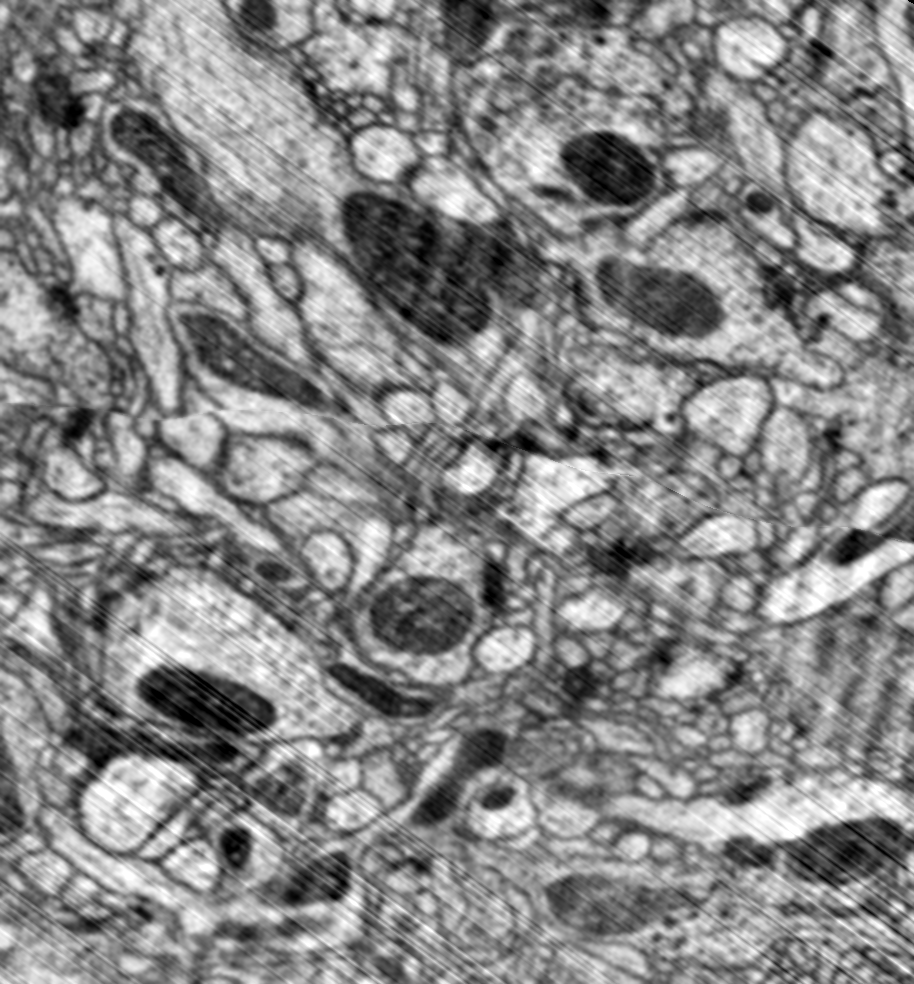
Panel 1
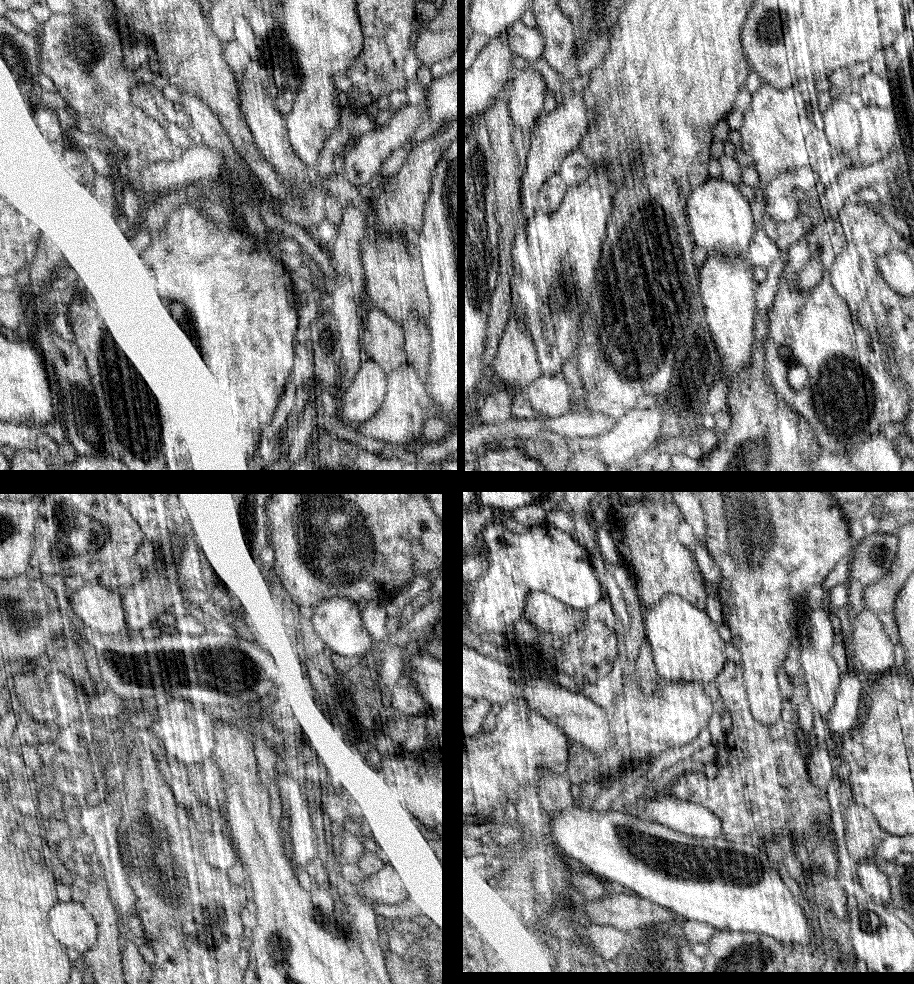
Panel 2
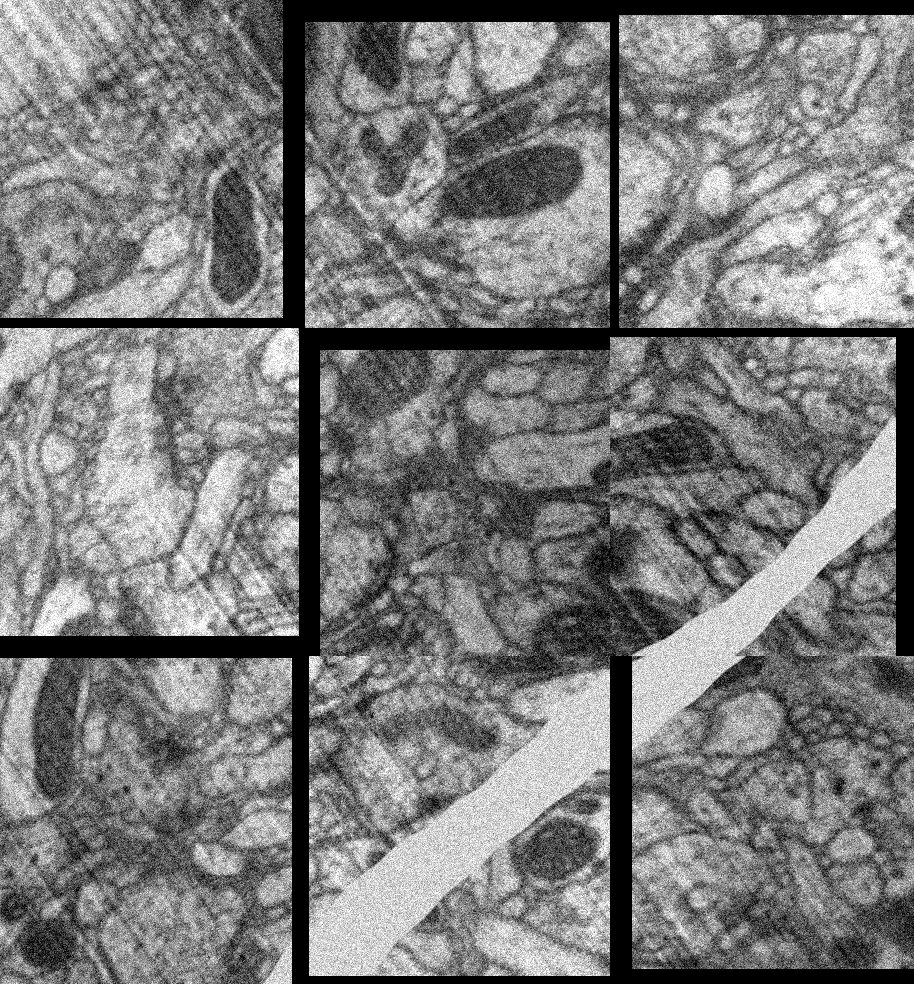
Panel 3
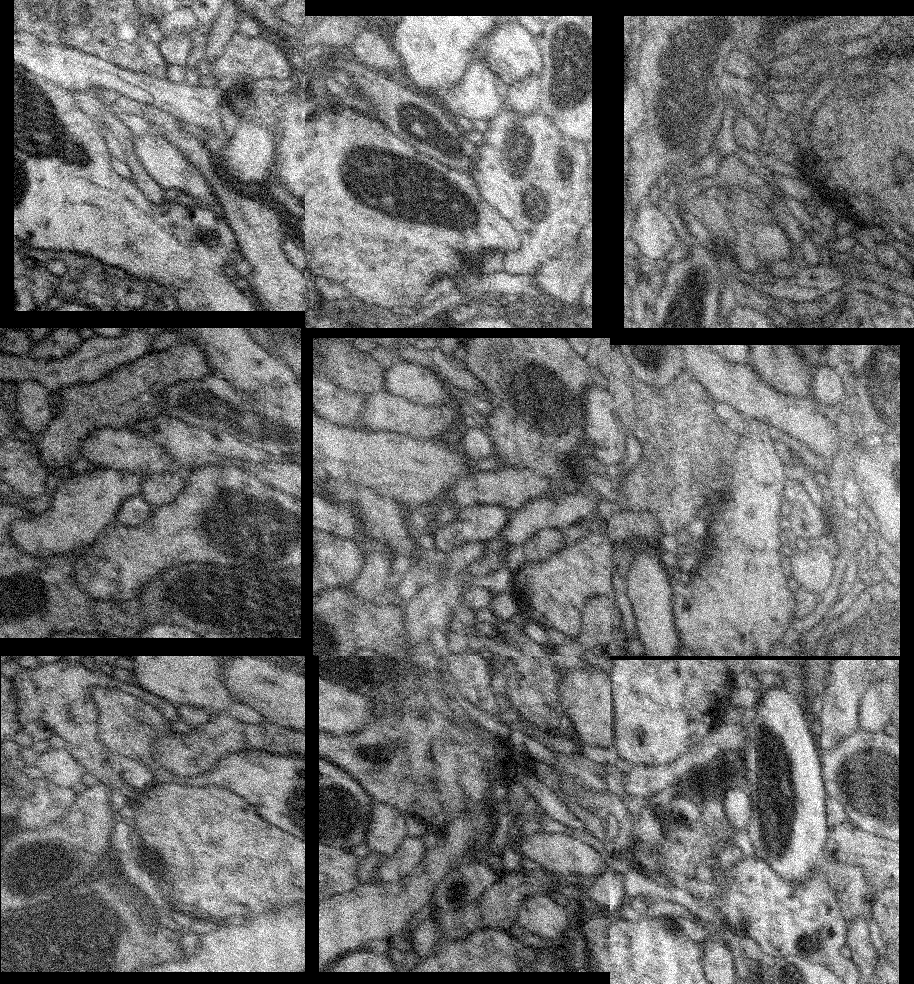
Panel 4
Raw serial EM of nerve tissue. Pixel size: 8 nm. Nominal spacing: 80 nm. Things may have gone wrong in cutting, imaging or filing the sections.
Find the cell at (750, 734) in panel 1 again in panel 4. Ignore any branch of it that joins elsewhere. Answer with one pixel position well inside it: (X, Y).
(814, 568)

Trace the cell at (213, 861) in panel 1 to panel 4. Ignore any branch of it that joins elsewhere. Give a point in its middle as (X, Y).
(512, 52)

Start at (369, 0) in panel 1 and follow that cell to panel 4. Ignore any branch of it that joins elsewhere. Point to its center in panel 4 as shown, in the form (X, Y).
(59, 766)

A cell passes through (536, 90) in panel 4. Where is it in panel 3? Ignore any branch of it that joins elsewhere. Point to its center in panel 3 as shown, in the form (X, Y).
(426, 83)

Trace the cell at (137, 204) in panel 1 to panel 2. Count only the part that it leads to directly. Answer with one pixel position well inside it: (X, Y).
(527, 43)

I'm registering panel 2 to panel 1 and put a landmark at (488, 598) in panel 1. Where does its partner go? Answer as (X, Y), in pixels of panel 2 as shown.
(379, 587)

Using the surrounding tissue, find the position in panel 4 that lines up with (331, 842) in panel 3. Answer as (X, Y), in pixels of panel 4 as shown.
(512, 875)

